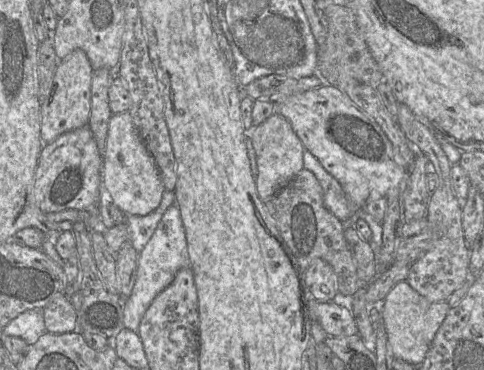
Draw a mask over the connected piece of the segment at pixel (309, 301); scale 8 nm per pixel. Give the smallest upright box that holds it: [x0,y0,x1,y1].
[304,288,358,338]

